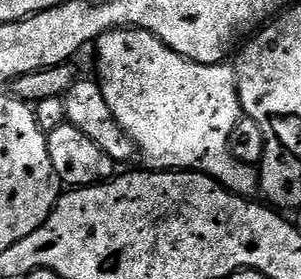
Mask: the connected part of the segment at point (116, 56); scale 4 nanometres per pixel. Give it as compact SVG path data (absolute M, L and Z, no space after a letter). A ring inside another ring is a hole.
M115 29L105 31L96 41L98 47L98 75L97 82L102 84L102 92L104 93L104 101L108 101L108 109L112 109L112 117L116 117L116 121L120 121L120 129L124 129L124 133L128 133L128 137L132 137L137 154L142 155L142 159L147 168L155 171L168 171L177 169L180 171L202 171L206 175L210 175L233 191L235 195L243 197L253 196L253 191L257 192L260 187L260 175L251 164L241 163L239 159L234 157L230 152L230 138L232 137L232 125L236 125L236 121L242 115L242 105L238 101L238 82L234 79L233 66L223 65L221 63L193 63L192 60L184 58L180 53L176 53L168 45L164 45L156 36L147 31L139 31L137 29Z

